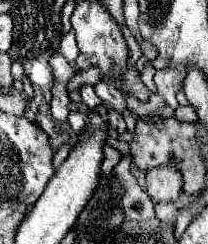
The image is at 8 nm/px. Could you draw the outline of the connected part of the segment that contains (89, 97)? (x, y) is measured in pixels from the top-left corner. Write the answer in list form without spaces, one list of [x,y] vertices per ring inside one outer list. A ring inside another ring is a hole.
[[[84,85],[81,88],[81,98],[82,98],[82,102],[86,104],[89,107],[89,109],[94,109],[103,102],[96,95],[93,86],[90,85]]]

